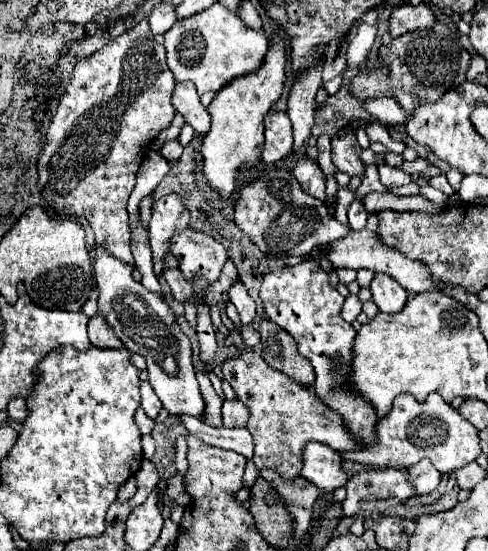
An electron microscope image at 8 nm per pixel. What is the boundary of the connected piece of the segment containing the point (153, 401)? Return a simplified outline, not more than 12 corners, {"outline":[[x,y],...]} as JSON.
{"outline":[[141,382],[141,406],[155,418],[161,402],[149,382]]}

